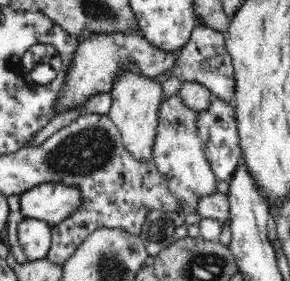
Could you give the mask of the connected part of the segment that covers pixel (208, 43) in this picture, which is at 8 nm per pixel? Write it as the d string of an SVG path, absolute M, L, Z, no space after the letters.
M198 21L193 28L189 41L178 52L175 67L167 73L161 73L159 77L153 77L153 80L162 84L168 77L175 76L183 82L197 82L207 87L215 97L222 99L225 103L233 104L236 94L236 81L232 59L224 37L225 34Z

